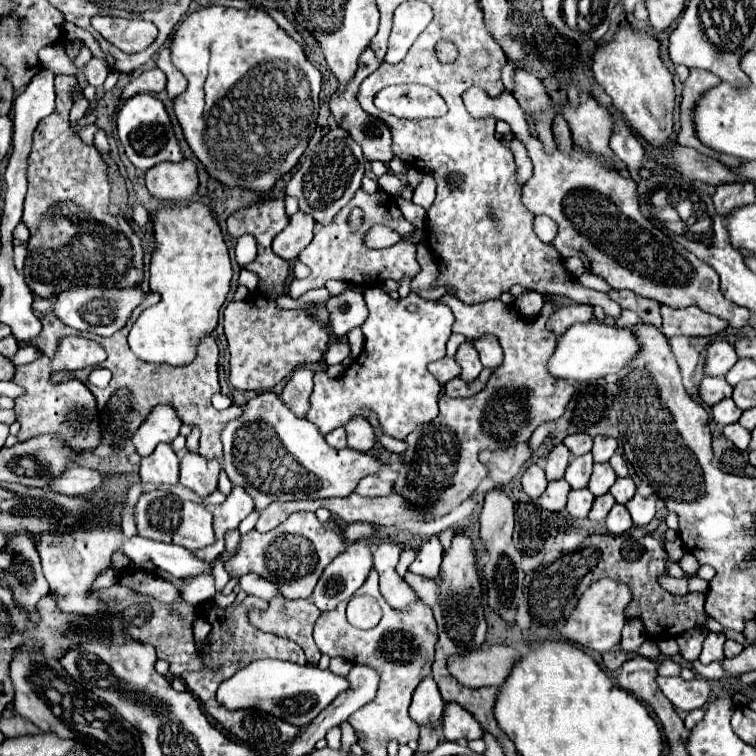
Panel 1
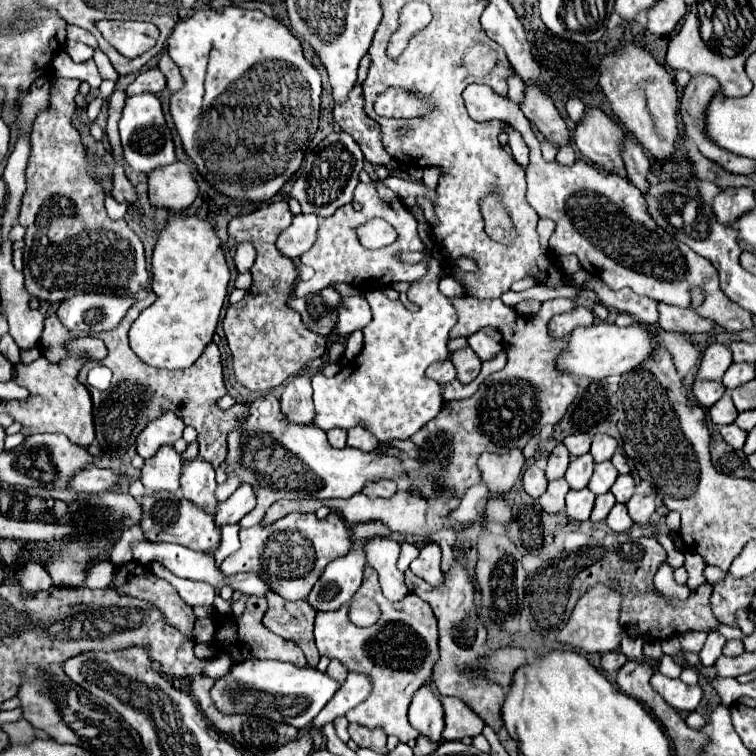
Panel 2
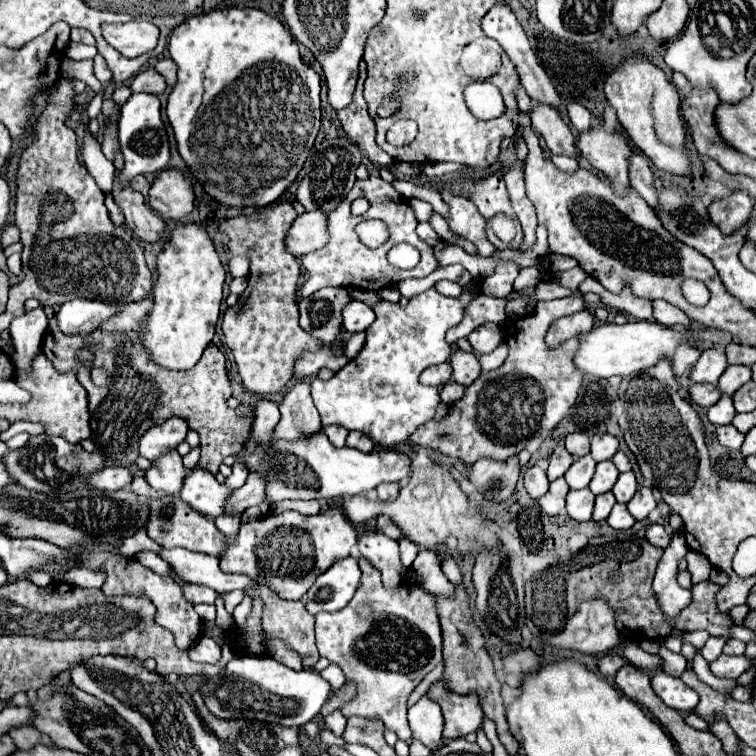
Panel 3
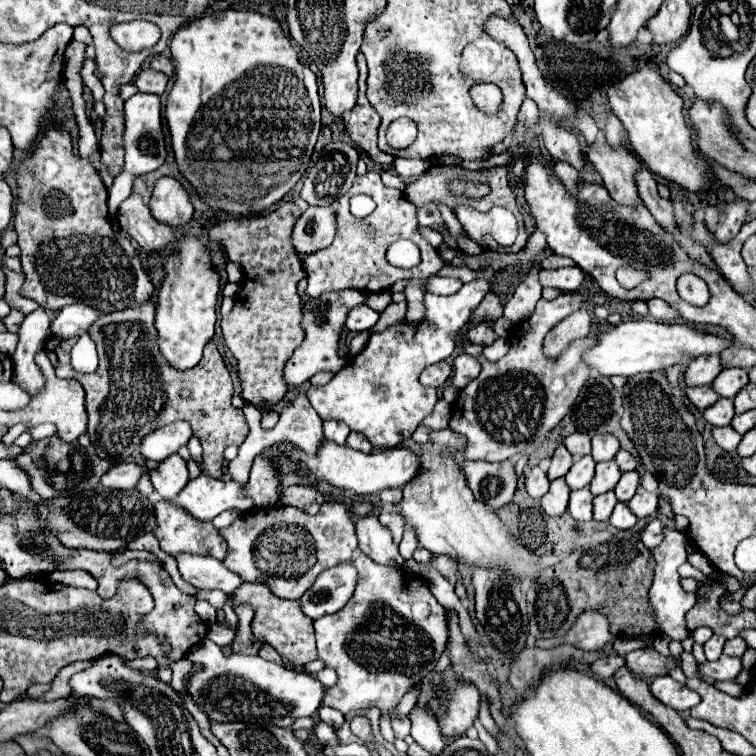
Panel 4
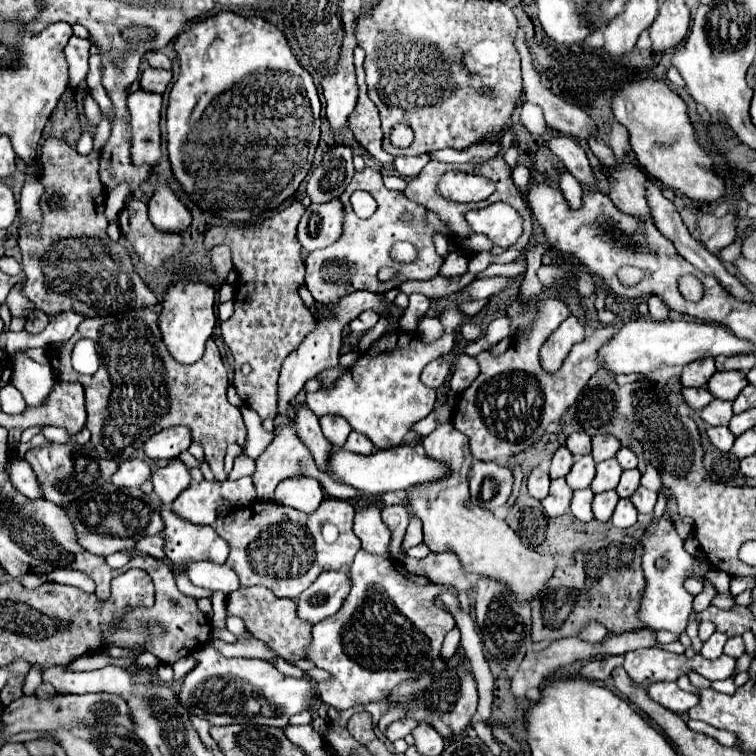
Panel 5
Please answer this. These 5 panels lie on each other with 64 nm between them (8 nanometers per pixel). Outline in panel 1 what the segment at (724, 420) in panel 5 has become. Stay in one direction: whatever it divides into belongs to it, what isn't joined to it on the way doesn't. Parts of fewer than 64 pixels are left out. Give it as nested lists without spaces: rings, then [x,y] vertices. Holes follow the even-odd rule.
[[[724,398],[720,400],[718,404],[712,406],[712,418],[718,426],[726,426],[726,424],[732,424],[732,422],[738,422],[742,410],[730,400],[730,398]]]

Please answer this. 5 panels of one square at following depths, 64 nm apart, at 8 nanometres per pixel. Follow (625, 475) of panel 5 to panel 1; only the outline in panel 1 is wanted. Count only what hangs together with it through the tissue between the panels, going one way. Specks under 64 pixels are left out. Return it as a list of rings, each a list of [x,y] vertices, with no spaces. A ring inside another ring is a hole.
[[[626,476],[626,478],[618,478],[618,480],[614,482],[614,486],[610,488],[610,494],[616,498],[616,502],[626,504],[626,502],[634,496],[634,490],[636,490],[636,486],[634,486],[632,478]]]

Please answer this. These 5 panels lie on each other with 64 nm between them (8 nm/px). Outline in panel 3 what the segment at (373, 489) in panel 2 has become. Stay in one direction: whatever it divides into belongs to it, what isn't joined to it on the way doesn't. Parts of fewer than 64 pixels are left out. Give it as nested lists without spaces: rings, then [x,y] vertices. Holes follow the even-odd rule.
[[[380,484],[380,486],[376,488],[380,500],[394,500],[394,498],[398,496],[398,490],[400,490],[398,484]]]

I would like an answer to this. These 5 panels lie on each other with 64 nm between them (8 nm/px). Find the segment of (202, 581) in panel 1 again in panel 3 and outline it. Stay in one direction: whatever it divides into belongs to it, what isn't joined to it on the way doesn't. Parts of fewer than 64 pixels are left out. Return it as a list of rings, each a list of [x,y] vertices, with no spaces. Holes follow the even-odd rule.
[[[144,550],[144,552],[138,552],[134,554],[136,560],[140,560],[144,566],[152,568],[154,572],[160,572],[160,574],[170,574],[170,566],[166,560],[162,560],[156,552],[150,552],[150,550]],[[184,584],[182,590],[184,590],[184,596],[186,596],[192,604],[200,604],[200,602],[214,604],[216,598],[220,596],[216,590],[210,590],[210,588],[204,588],[204,586],[196,586],[196,584]]]

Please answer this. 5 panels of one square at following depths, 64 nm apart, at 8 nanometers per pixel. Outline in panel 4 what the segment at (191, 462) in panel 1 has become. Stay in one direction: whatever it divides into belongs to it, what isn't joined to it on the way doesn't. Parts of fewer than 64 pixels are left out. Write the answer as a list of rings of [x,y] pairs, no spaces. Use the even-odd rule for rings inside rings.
[[[204,474],[184,486],[176,498],[176,504],[202,522],[212,522],[220,512],[228,508],[240,512],[254,508],[252,498],[244,496],[244,484],[238,484],[234,480],[214,480]]]

